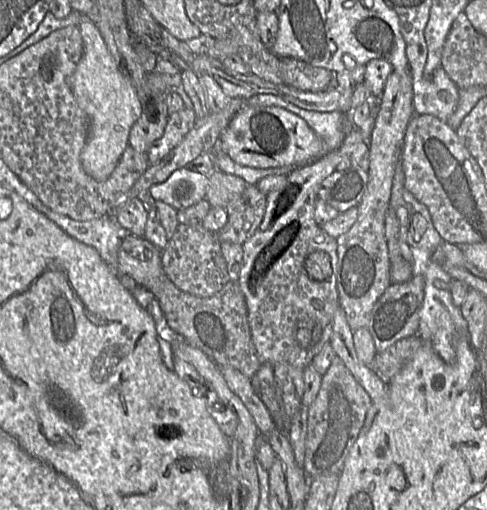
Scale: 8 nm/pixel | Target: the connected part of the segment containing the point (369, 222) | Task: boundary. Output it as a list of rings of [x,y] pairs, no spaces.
[[[408,64],[406,72],[391,72],[378,99],[378,112],[369,143],[368,183],[358,205],[358,215],[355,223],[346,233],[337,238],[337,264],[333,269],[339,306],[344,310],[347,322],[352,330],[365,326],[372,307],[391,283],[389,251],[385,237],[385,216],[389,207],[392,179],[398,164],[405,129],[413,115],[413,82]]]

